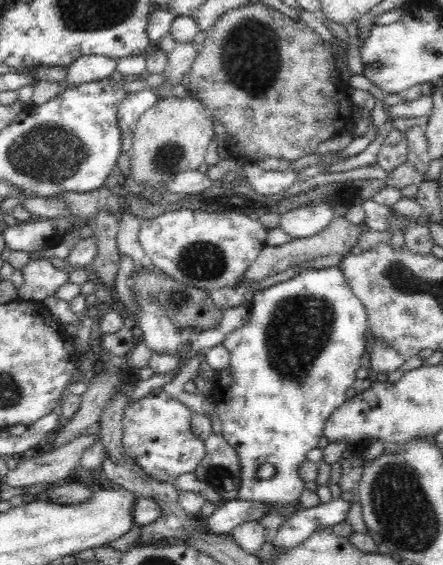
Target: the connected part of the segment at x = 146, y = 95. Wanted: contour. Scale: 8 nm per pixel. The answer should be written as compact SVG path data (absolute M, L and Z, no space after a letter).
M144 89L137 92L128 92L120 103L117 118L122 132L121 150L127 155L131 152L131 143L139 117L147 109L150 109L156 101L157 97L153 90Z

